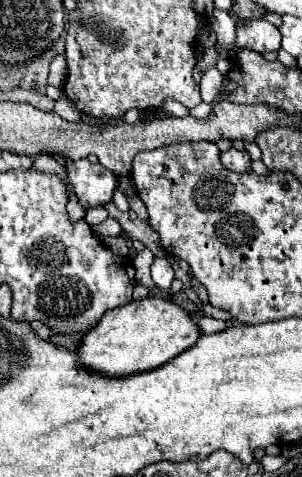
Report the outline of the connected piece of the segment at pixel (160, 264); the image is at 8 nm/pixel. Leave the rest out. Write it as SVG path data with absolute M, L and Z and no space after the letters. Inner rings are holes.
M156 257L150 271L152 271L152 281L156 283L156 287L170 289L170 283L174 281L174 269L166 257Z

